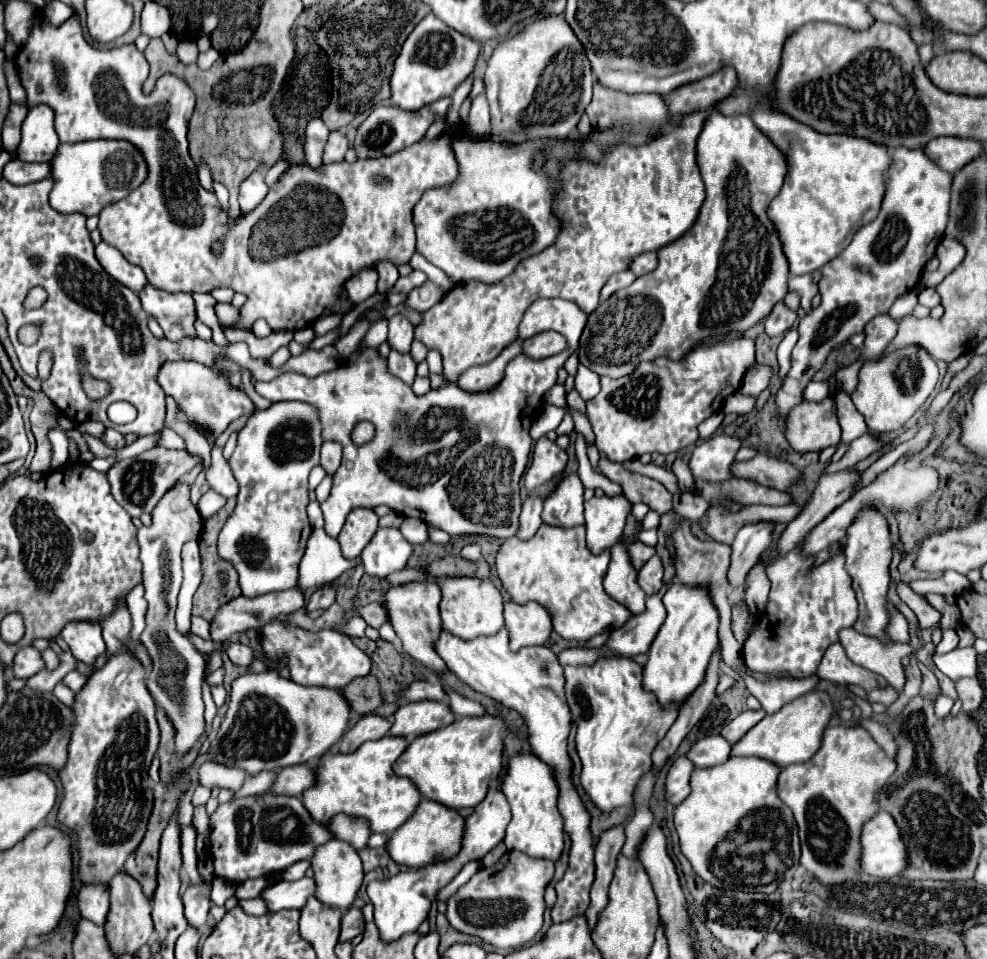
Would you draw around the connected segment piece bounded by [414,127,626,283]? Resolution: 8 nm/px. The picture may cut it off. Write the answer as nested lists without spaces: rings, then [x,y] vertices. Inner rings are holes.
[[[608,127],[604,131],[598,131],[594,129],[590,135],[586,135],[584,139],[580,139],[578,143],[574,139],[552,139],[552,137],[544,137],[544,139],[534,139],[534,141],[524,141],[524,143],[518,143],[518,145],[502,145],[502,143],[494,143],[490,139],[482,139],[482,141],[474,141],[474,139],[466,139],[466,137],[458,137],[453,141],[454,155],[456,155],[456,161],[458,161],[458,177],[454,183],[450,185],[444,185],[444,187],[432,187],[428,189],[422,199],[416,203],[414,207],[414,225],[416,225],[416,249],[430,261],[434,263],[436,267],[440,267],[448,277],[452,277],[454,281],[468,281],[468,279],[480,279],[484,283],[496,283],[500,279],[504,279],[506,275],[510,275],[520,261],[524,261],[526,257],[532,257],[532,255],[538,255],[540,251],[544,251],[546,247],[554,245],[558,235],[560,235],[560,219],[554,215],[552,211],[552,205],[554,205],[554,193],[556,193],[556,183],[560,179],[560,165],[562,165],[562,159],[588,159],[590,163],[600,163],[604,159],[604,155],[608,151],[612,151],[614,147],[622,145],[624,143],[624,137],[626,133],[620,129],[620,127]],[[542,155],[544,157],[544,167],[542,169],[534,169],[532,163],[534,159]]]

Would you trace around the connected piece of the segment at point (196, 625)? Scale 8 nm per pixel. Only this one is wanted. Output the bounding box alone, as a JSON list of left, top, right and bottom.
[190,617,208,639]

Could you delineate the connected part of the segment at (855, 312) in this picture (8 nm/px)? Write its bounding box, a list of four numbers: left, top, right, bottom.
[776,147,952,419]

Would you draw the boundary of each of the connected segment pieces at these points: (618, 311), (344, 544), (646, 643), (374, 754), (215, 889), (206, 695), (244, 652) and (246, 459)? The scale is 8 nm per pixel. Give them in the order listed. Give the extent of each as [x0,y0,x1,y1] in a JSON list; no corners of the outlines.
[[580,111,788,377],[338,509,378,559],[606,591,666,659],[302,735,422,835],[210,879,236,905],[203,678,217,725],[224,641,252,665],[218,401,322,597]]

